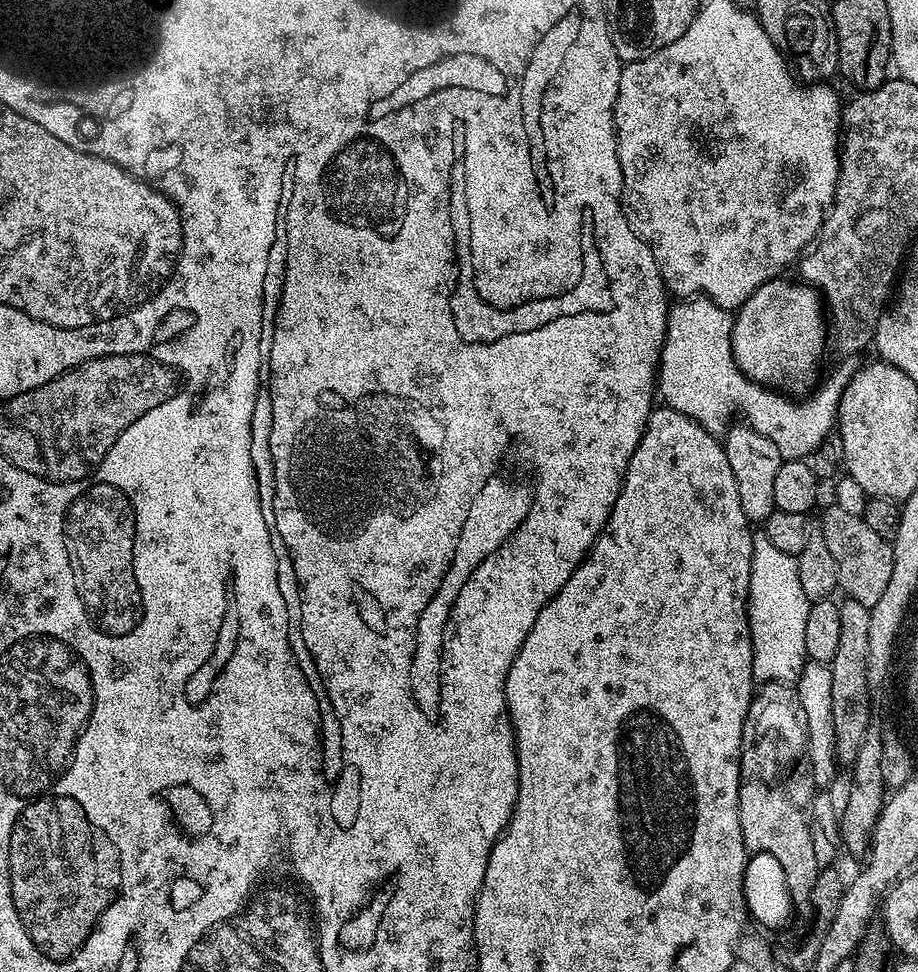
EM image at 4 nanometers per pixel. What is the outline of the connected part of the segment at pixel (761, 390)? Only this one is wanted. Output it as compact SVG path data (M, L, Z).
M684 298L669 307L658 365L658 392L664 395L663 403L686 414L713 434L727 433L728 419L735 412L741 412L748 427L758 430L758 434L766 434L766 438L778 446L784 460L811 457L837 427L844 387L860 373L861 357L843 357L832 377L821 379L818 387L803 397L804 404L799 404L796 401L799 399L769 390L742 374L732 353L733 319L729 309L707 298Z

